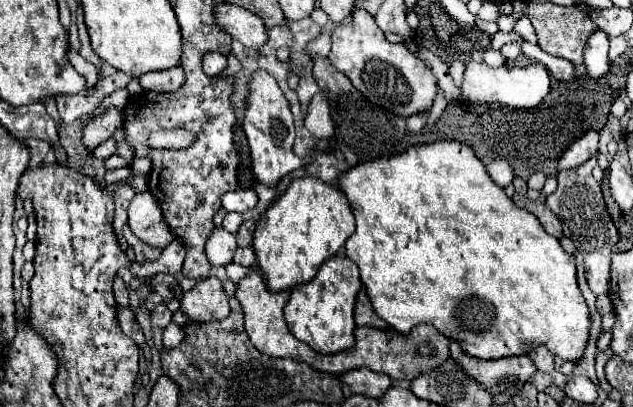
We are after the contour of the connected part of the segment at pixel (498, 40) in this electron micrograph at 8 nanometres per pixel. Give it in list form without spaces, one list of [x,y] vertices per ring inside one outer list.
[[[498,31],[491,40],[491,48],[494,50],[500,50],[505,44],[518,41],[518,34],[515,31],[500,32]]]

